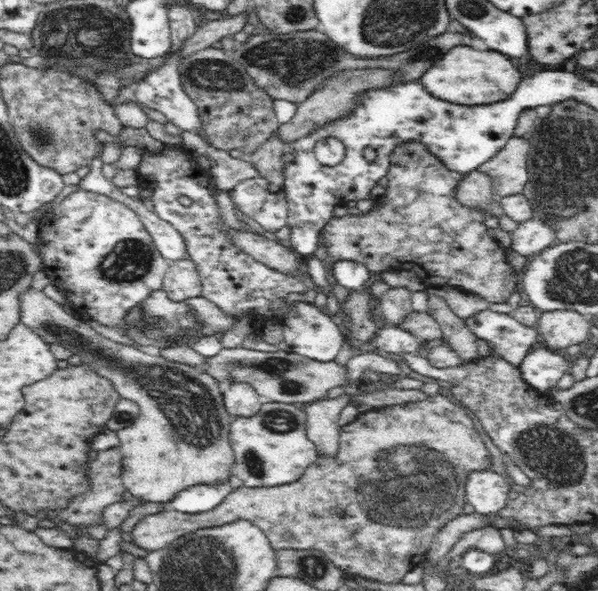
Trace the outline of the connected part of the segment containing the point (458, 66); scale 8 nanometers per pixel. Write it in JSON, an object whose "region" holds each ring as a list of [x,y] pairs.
{"region":[[[456,46],[448,50],[448,54],[444,54],[438,64],[423,72],[418,82],[422,83],[426,92],[434,98],[473,107],[476,104],[492,104],[508,98],[520,82],[520,70],[500,52]]]}

